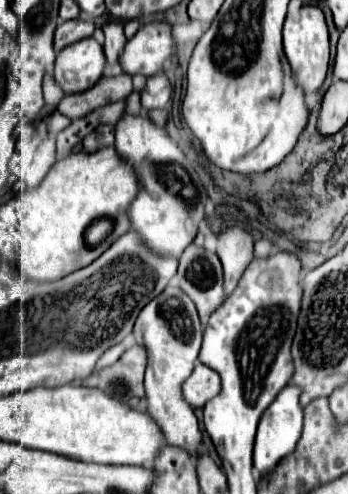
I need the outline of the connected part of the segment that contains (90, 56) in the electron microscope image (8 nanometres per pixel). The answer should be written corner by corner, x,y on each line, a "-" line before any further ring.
88,37
60,51
54,79
66,93
82,93
98,83
104,75
104,65
106,57
102,45
94,37

